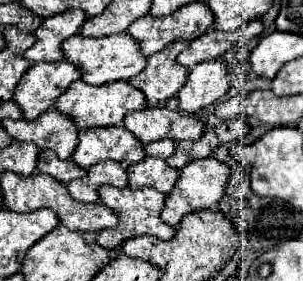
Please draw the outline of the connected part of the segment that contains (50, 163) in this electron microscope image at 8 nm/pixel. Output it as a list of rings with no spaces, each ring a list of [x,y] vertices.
[[[42,151],[40,153],[40,161],[38,161],[36,171],[46,173],[46,175],[70,175],[70,177],[56,177],[62,183],[68,183],[72,179],[78,179],[78,177],[86,175],[86,169],[78,167],[74,161],[58,159],[58,155],[54,151]]]

